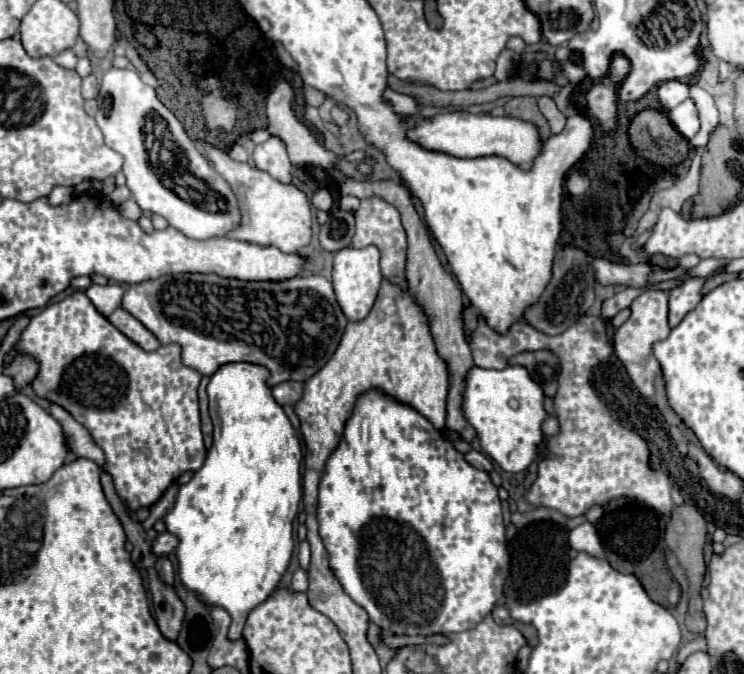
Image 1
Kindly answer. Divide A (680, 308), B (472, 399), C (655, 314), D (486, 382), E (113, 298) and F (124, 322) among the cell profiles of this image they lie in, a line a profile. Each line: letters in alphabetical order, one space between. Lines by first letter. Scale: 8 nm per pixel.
A
B D
C
E
F

